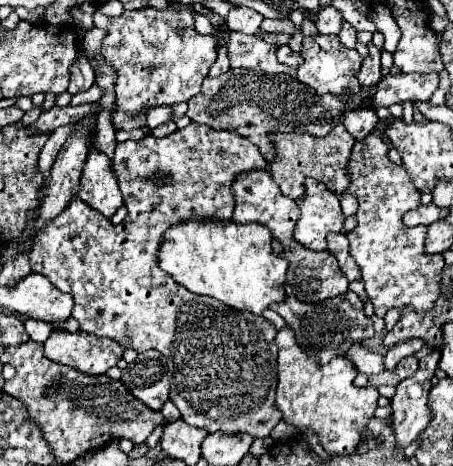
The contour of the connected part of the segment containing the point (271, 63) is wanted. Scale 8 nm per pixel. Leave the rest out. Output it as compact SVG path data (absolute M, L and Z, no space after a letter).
M239 32L229 34L229 60L231 68L261 70L265 74L287 74L291 72L285 64L277 62L277 46L263 42L255 36L245 36Z

